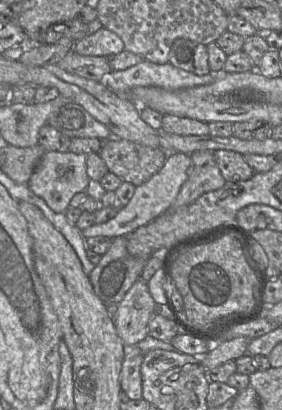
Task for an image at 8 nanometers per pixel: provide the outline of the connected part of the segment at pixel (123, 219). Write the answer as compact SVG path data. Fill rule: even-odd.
M169 152L166 162L160 171L145 183L135 186L134 194L129 203L121 208L112 219L105 223L94 224L81 231L84 239L92 236L107 236L111 239L119 236L126 236L166 212L188 177L188 168L190 164L190 154Z

